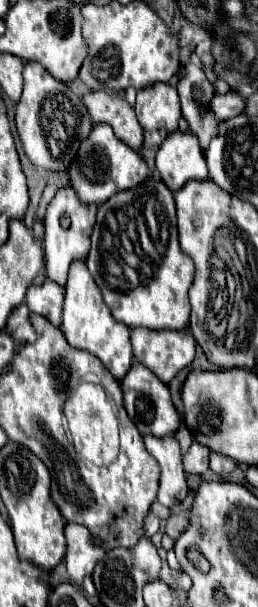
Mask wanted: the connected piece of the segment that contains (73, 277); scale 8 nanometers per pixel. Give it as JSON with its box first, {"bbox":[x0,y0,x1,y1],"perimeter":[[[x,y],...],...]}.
{"bbox":[62,261,132,381],"perimeter":[[[74,261],[68,273],[68,283],[66,283],[66,293],[64,293],[64,317],[62,317],[62,331],[66,341],[74,349],[90,351],[96,359],[102,361],[102,365],[112,373],[114,379],[122,381],[128,369],[132,367],[132,347],[130,347],[130,329],[118,321],[112,319],[110,309],[102,301],[102,293],[94,279],[90,277],[84,261]]]}

